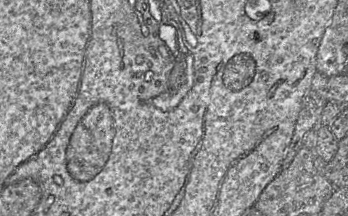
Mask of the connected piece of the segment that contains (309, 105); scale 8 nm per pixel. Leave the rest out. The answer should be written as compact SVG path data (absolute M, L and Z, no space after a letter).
M310 89L304 96L302 106L296 121L292 140L286 149L282 161L282 169L287 168L298 150L303 146L303 137L310 129L316 129L320 125L320 116L327 101Z

